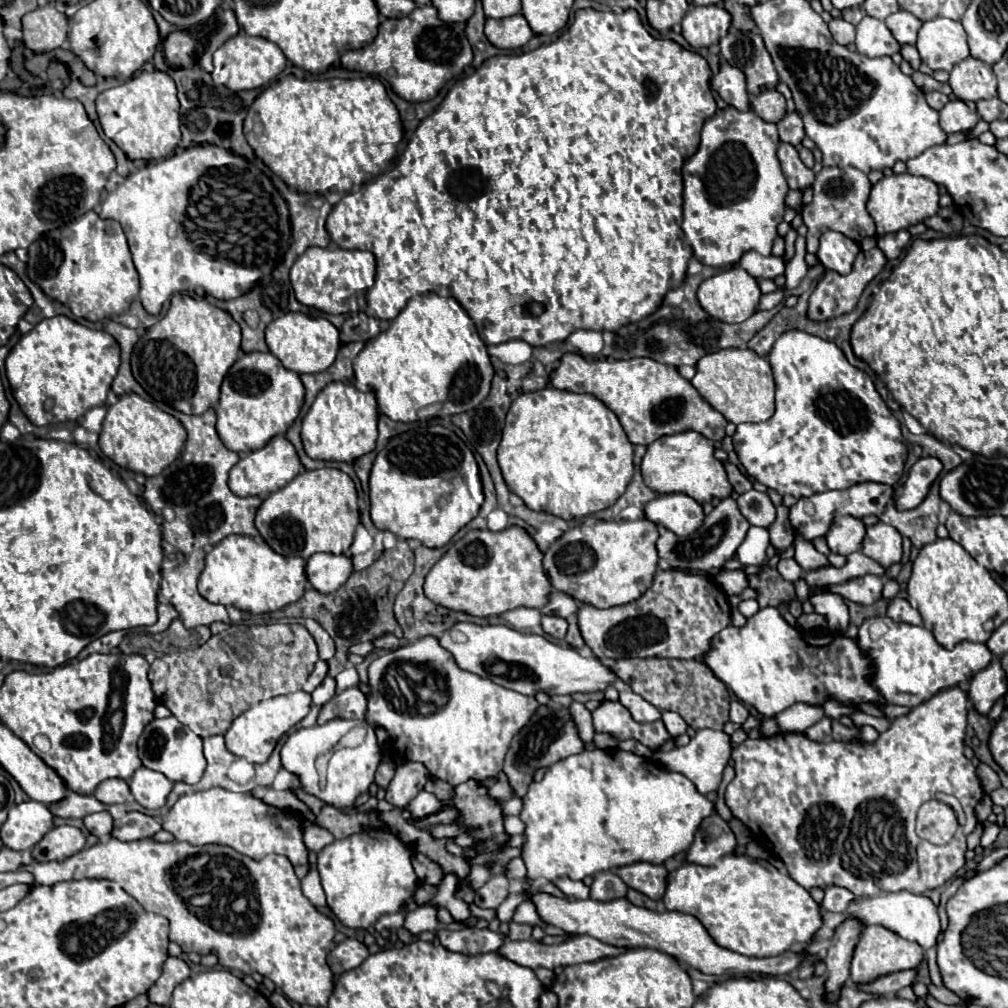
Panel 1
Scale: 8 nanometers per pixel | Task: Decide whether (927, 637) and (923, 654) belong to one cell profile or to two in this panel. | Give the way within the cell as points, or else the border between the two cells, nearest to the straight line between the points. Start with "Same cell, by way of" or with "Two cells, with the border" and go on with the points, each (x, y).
Same cell, by way of (927, 646)

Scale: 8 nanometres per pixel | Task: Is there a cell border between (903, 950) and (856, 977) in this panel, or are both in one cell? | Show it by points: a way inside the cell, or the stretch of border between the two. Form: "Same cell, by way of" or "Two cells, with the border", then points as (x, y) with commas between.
Same cell, by way of (891, 955)

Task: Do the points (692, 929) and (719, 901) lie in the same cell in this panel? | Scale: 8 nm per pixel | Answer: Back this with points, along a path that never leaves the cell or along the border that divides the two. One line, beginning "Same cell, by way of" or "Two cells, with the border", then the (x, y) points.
Two cells, with the border (663, 908), (669, 911), (680, 911), (681, 913), (687, 913), (687, 915), (693, 915), (707, 929), (715, 943), (744, 955)

